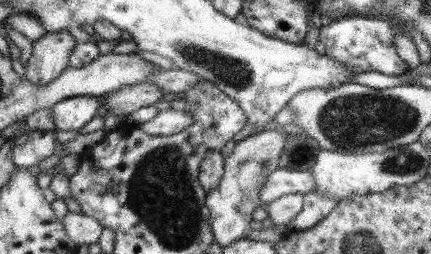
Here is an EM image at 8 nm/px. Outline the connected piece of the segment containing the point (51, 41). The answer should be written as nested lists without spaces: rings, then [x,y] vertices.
[[[69,29],[57,33],[45,33],[31,45],[31,57],[23,65],[25,79],[35,85],[47,85],[57,79],[71,59],[71,49],[75,39],[69,35]]]

